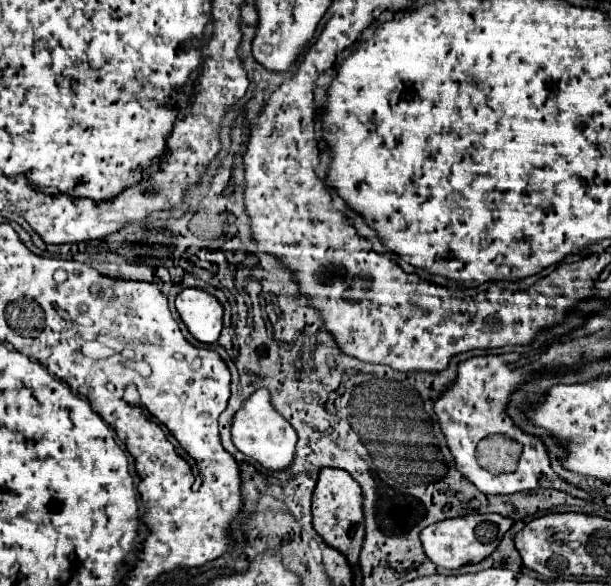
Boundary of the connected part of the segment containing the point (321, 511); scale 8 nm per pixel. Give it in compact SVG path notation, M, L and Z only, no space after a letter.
M323 468L313 492L313 528L335 550L349 556L351 562L359 560L359 550L365 538L365 524L361 514L361 488L339 468Z

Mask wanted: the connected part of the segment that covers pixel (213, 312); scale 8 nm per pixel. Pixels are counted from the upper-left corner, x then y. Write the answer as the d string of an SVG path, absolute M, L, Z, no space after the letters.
M185 288L175 300L177 312L189 332L203 344L213 344L223 328L223 306L221 302L201 290L201 288Z

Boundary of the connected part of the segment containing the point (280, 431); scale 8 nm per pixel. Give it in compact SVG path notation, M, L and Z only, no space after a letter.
M267 388L255 390L243 402L243 406L235 412L235 416L231 420L231 436L233 436L233 444L237 446L239 452L257 460L267 470L283 470L293 462L297 434L295 434L293 426L273 408L271 394Z

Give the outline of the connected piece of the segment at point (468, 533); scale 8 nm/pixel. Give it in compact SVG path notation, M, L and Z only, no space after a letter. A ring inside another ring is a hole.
M469 514L469 516L459 516L459 518L449 518L435 522L427 526L421 532L421 542L427 558L443 568L455 570L465 564L477 564L483 558L487 558L501 542L503 534L511 528L513 520L501 516L501 514Z

